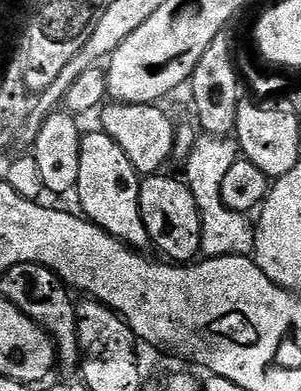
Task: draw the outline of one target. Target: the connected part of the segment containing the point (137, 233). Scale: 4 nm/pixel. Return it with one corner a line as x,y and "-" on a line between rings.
101,129
83,134
80,149
80,177
76,188
81,214
91,223
104,229
113,239
119,239
127,247
142,253
151,246
150,234
142,220
138,200
140,176
128,161
124,149
112,141
112,137

